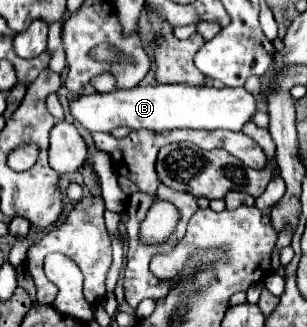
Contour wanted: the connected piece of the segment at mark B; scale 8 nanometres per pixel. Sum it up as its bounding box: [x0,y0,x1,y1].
[71,83,257,133]

